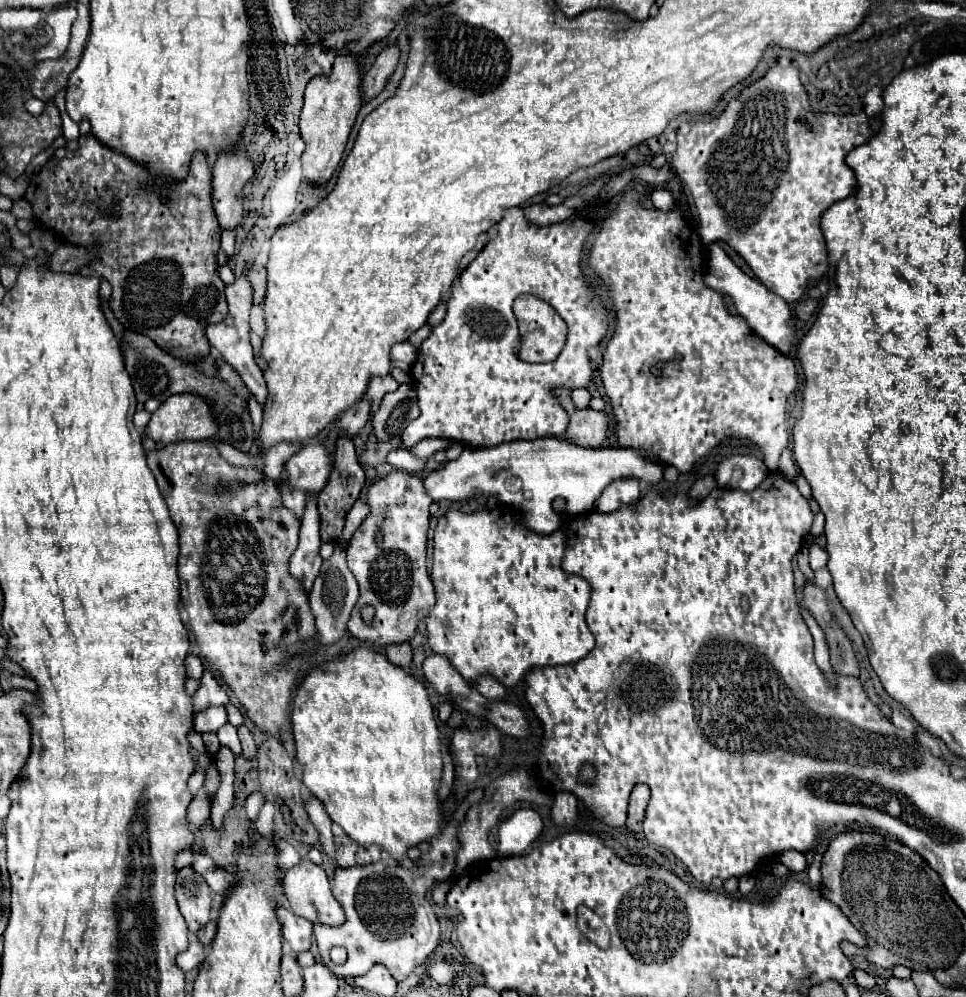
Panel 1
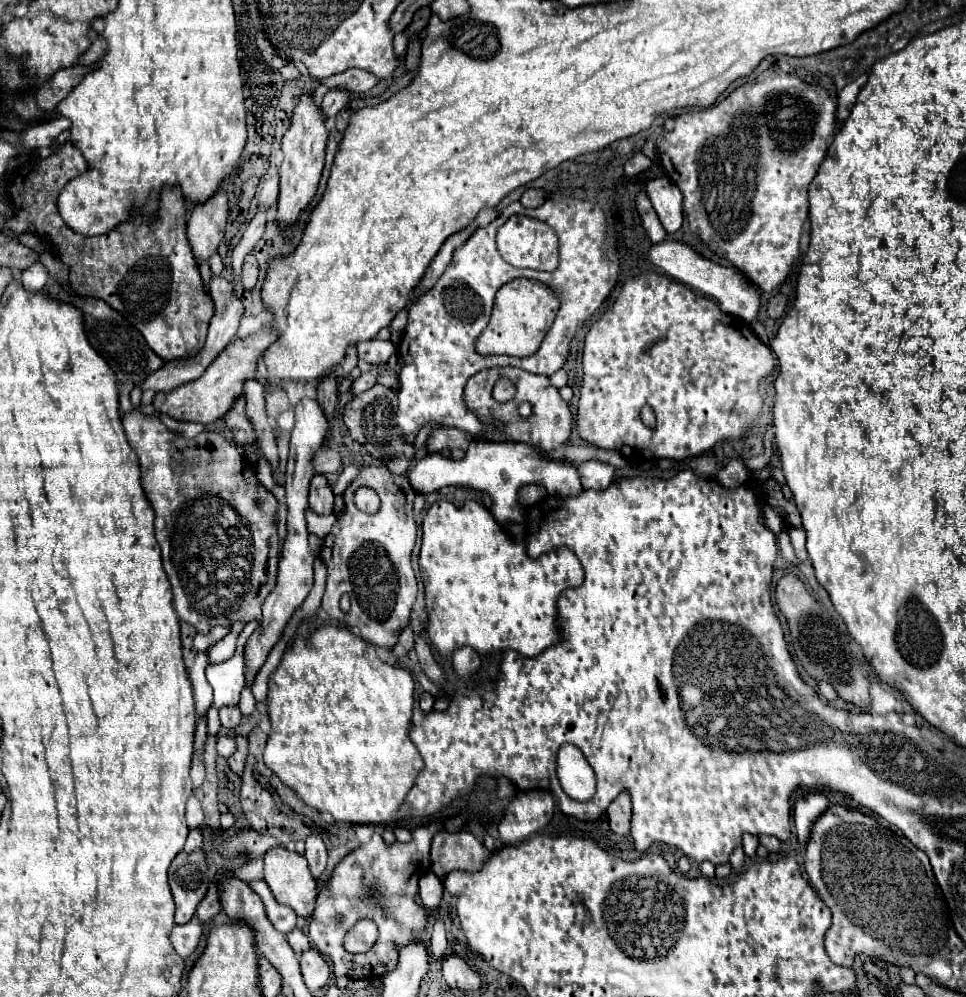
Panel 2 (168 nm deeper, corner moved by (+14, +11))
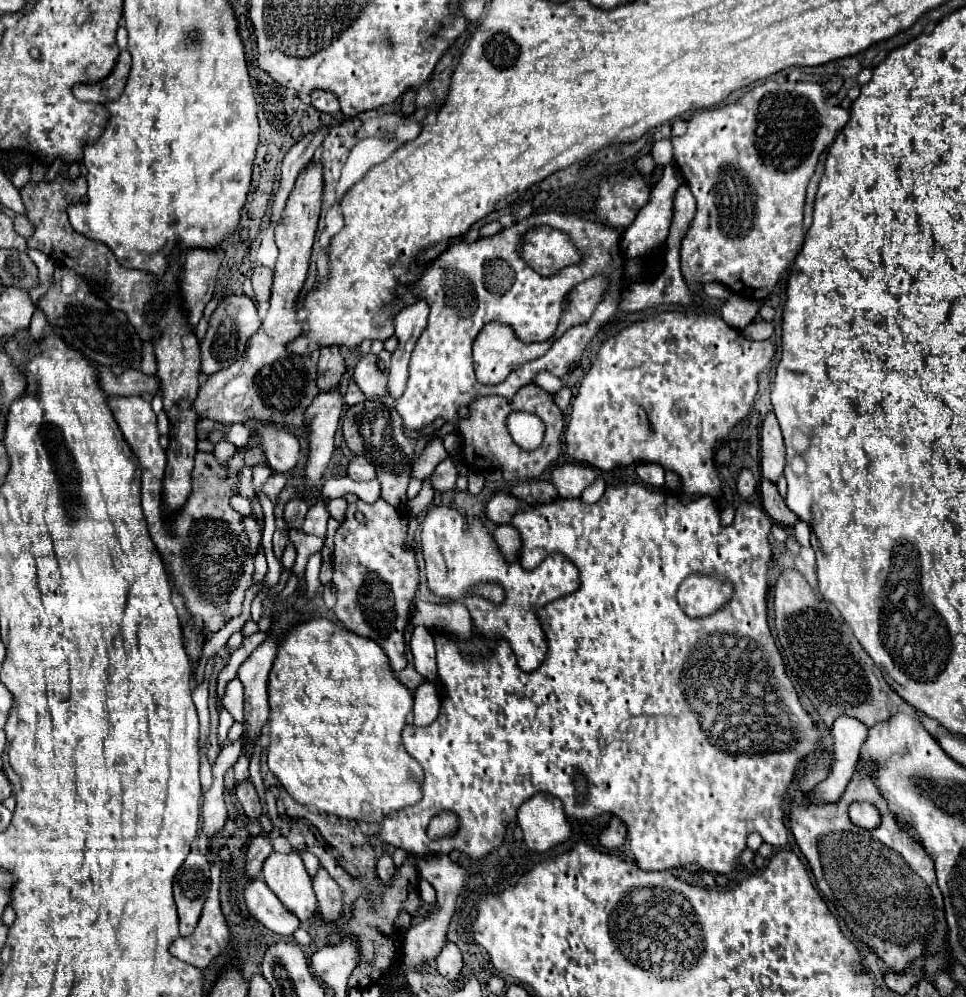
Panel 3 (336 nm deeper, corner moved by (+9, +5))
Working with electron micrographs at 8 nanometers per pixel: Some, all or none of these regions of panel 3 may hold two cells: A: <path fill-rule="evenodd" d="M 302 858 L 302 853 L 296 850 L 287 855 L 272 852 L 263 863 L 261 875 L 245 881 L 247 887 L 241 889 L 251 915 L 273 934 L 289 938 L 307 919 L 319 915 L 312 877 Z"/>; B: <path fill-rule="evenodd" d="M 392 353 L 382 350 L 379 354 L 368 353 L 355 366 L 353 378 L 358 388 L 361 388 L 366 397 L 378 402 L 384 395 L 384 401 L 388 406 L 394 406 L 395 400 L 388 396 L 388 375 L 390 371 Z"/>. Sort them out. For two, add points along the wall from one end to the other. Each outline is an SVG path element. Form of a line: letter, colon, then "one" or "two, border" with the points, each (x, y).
A: two, border (261, 875), (268, 888), (297, 917), (301, 924)
B: one

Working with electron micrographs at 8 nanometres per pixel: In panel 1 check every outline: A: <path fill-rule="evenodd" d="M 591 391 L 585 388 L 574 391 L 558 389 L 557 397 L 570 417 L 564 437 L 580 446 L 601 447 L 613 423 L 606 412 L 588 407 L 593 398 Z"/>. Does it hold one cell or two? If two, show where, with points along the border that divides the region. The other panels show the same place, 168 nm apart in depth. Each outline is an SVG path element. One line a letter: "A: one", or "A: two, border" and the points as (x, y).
A: two, border (571, 391), (571, 402), (576, 407), (588, 408)

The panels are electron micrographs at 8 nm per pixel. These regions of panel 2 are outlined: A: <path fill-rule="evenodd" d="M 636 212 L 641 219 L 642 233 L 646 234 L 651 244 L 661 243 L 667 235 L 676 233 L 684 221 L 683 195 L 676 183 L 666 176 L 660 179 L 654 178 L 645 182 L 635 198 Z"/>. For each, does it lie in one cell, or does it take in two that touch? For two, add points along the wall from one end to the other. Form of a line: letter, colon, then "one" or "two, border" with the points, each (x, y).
A: two, border (644, 188), (648, 200), (667, 234)

